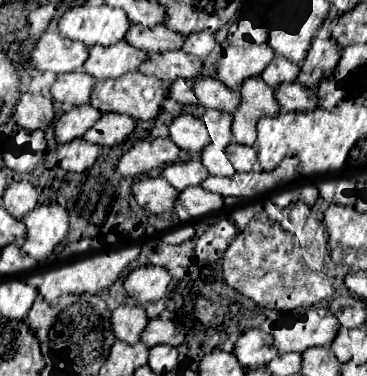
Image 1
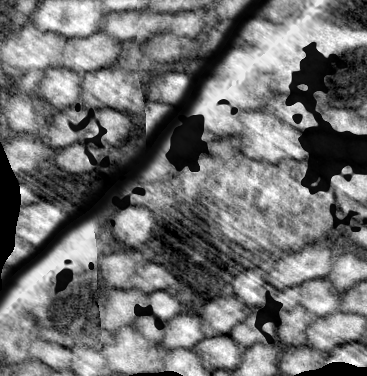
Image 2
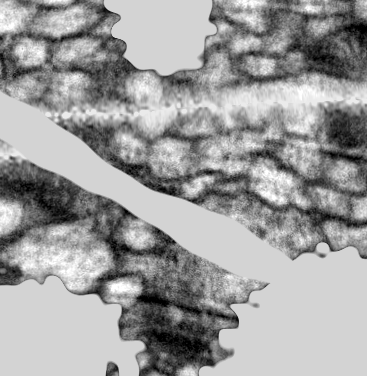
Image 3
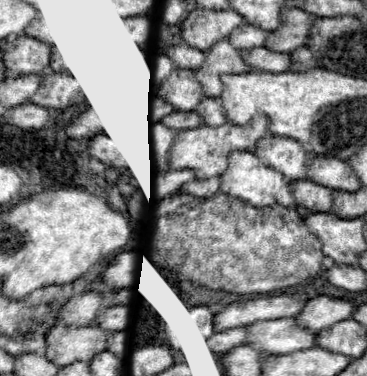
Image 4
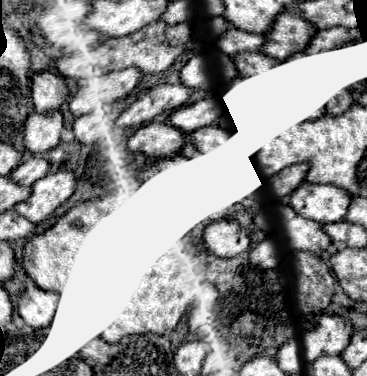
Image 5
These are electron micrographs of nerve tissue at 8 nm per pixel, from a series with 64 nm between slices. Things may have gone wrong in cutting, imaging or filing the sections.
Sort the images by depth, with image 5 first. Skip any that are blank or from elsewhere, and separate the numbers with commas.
5, 1, 2, 3, 4

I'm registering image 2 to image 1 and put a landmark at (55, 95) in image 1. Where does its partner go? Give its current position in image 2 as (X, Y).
(49, 94)

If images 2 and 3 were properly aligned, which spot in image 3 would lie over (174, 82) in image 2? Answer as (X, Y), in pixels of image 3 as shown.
(149, 77)

